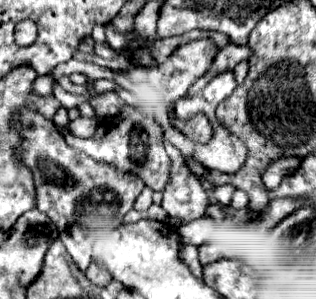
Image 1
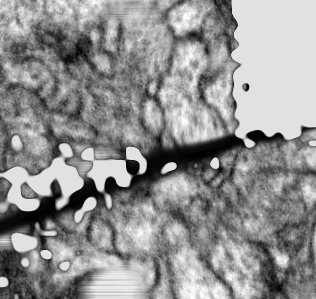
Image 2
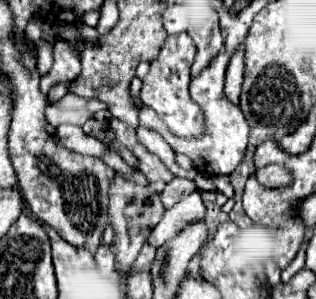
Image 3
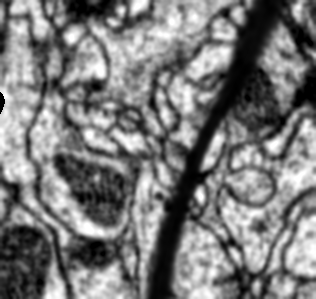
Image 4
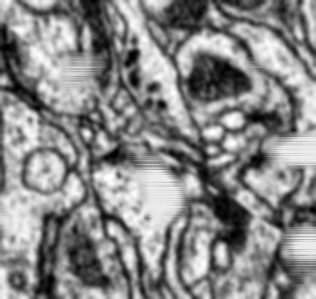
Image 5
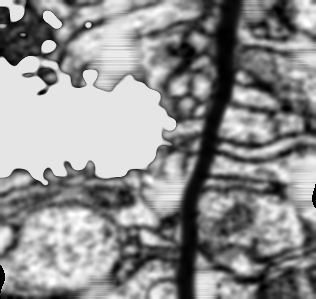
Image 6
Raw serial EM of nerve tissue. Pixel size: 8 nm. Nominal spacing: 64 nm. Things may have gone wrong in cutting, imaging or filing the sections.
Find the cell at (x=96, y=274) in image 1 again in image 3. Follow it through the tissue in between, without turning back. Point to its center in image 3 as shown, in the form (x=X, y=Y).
(x=104, y=256)

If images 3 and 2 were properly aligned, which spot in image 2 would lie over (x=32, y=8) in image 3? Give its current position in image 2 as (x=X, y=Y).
(x=30, y=29)

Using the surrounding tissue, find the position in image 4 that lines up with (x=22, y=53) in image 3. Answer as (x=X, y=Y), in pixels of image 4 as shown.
(x=48, y=48)

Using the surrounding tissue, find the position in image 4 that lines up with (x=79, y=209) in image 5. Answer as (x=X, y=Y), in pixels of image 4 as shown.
(x=243, y=139)

